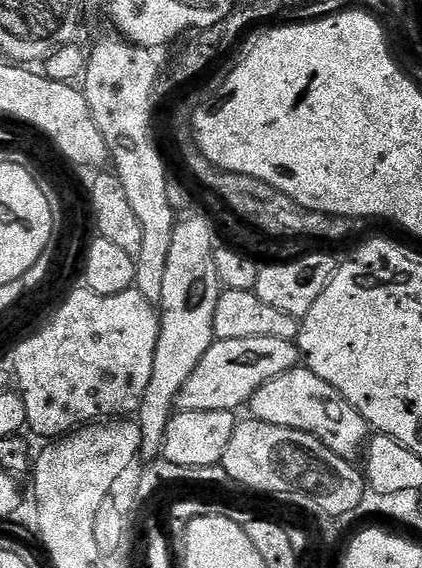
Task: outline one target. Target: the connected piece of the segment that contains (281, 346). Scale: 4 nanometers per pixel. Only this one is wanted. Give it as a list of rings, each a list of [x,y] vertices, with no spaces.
[[[243,337],[237,341],[224,341],[215,339],[214,344],[200,357],[200,365],[192,369],[192,377],[184,381],[184,387],[178,394],[176,404],[178,411],[233,411],[237,412],[238,407],[245,408],[250,398],[272,377],[280,377],[288,369],[299,366],[300,356],[298,344],[295,341],[283,341],[280,337]]]

